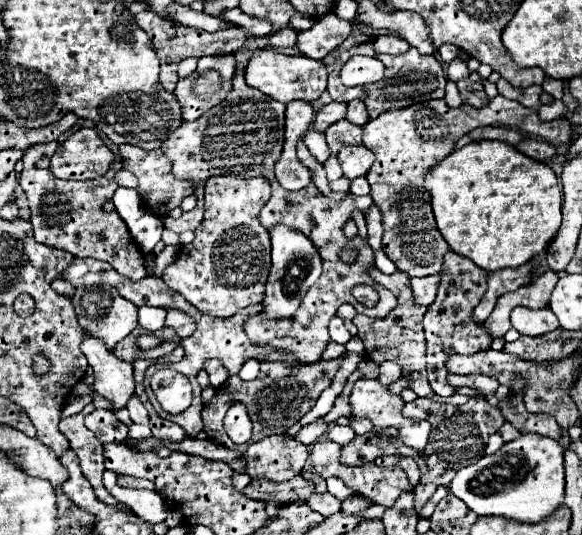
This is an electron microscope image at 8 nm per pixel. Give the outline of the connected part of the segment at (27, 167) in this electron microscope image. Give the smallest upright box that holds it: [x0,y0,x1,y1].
[20,137,146,279]

